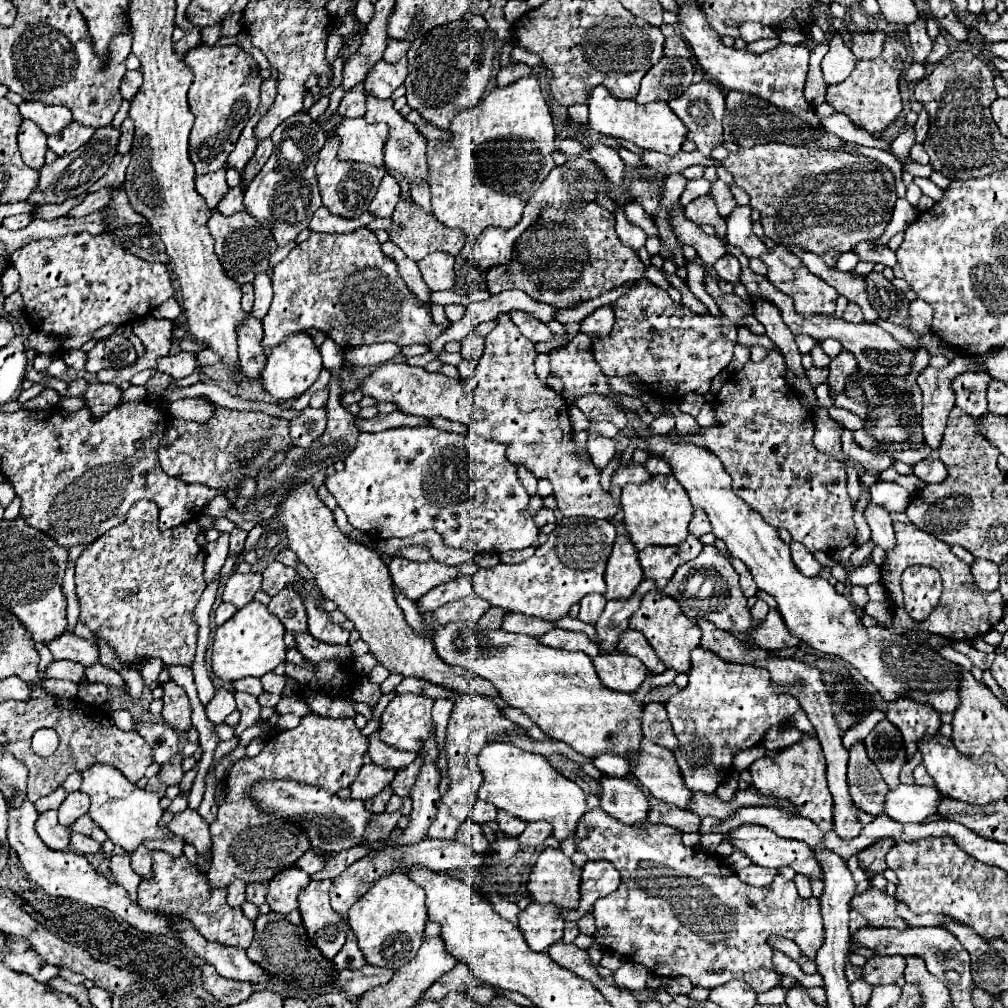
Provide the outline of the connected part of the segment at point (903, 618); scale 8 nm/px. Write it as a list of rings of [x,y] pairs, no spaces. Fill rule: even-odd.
[[[895,522],[895,540],[897,540],[897,544],[887,552],[887,558],[881,566],[881,572],[883,572],[881,584],[885,586],[887,596],[893,604],[893,628],[897,634],[903,634],[907,630],[925,630],[925,632],[943,636],[947,640],[973,640],[975,636],[981,636],[987,630],[991,630],[993,626],[997,626],[997,622],[1003,618],[1005,606],[1007,606],[1003,596],[1001,594],[979,594],[975,588],[971,588],[969,564],[959,560],[951,552],[949,544],[943,544],[935,536],[915,528],[913,524],[903,524],[903,522]],[[915,564],[931,566],[931,568],[939,570],[941,580],[943,580],[943,594],[939,598],[939,604],[931,612],[929,620],[923,624],[915,624],[915,622],[911,622],[911,616],[907,616],[907,612],[903,608],[903,596],[901,596],[901,584],[899,584],[901,572]]]

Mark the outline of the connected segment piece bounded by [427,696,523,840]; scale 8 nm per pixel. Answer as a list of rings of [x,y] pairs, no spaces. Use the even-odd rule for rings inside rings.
[[[459,696],[459,700],[455,700],[455,708],[447,726],[447,764],[449,764],[449,792],[441,798],[439,804],[439,812],[437,818],[433,820],[431,828],[429,828],[429,838],[433,840],[453,840],[457,834],[457,828],[461,822],[465,822],[471,814],[471,808],[477,800],[477,792],[479,792],[479,784],[481,784],[481,772],[475,764],[475,754],[489,744],[487,736],[491,734],[523,734],[519,732],[519,728],[515,728],[515,724],[511,724],[511,720],[503,718],[499,708],[495,708],[495,704],[491,704],[491,700],[483,700],[483,696]]]

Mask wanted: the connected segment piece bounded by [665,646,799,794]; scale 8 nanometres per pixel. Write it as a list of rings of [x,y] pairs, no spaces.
[[[695,648],[691,652],[691,670],[689,670],[689,686],[679,690],[665,704],[669,722],[673,724],[673,732],[677,736],[677,748],[673,750],[675,762],[681,770],[687,790],[713,794],[721,780],[731,772],[733,758],[747,748],[753,748],[761,742],[763,734],[775,724],[787,724],[795,710],[799,710],[799,702],[795,696],[775,696],[769,690],[769,674],[763,668],[753,664],[731,664],[723,662],[715,652],[705,648]]]

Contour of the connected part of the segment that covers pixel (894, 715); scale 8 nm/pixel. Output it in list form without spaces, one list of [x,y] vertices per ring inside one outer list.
[[[899,698],[895,700],[895,704],[889,704],[887,720],[899,728],[907,758],[913,758],[913,754],[917,752],[917,742],[921,738],[937,734],[941,726],[939,714],[931,706],[919,704],[911,698]]]

